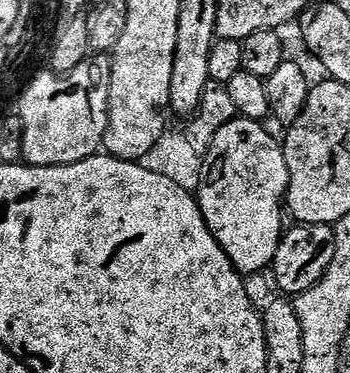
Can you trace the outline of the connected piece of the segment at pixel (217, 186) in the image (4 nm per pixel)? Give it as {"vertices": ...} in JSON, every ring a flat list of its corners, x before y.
{"vertices":[[233,116,230,122,223,123,213,134,213,143,209,146,209,171,199,193,201,211,215,240,219,240,231,264,243,276,268,271,272,267,283,233,281,210,283,214,283,203,289,193,289,169,282,143,269,135,267,127,240,116]]}

